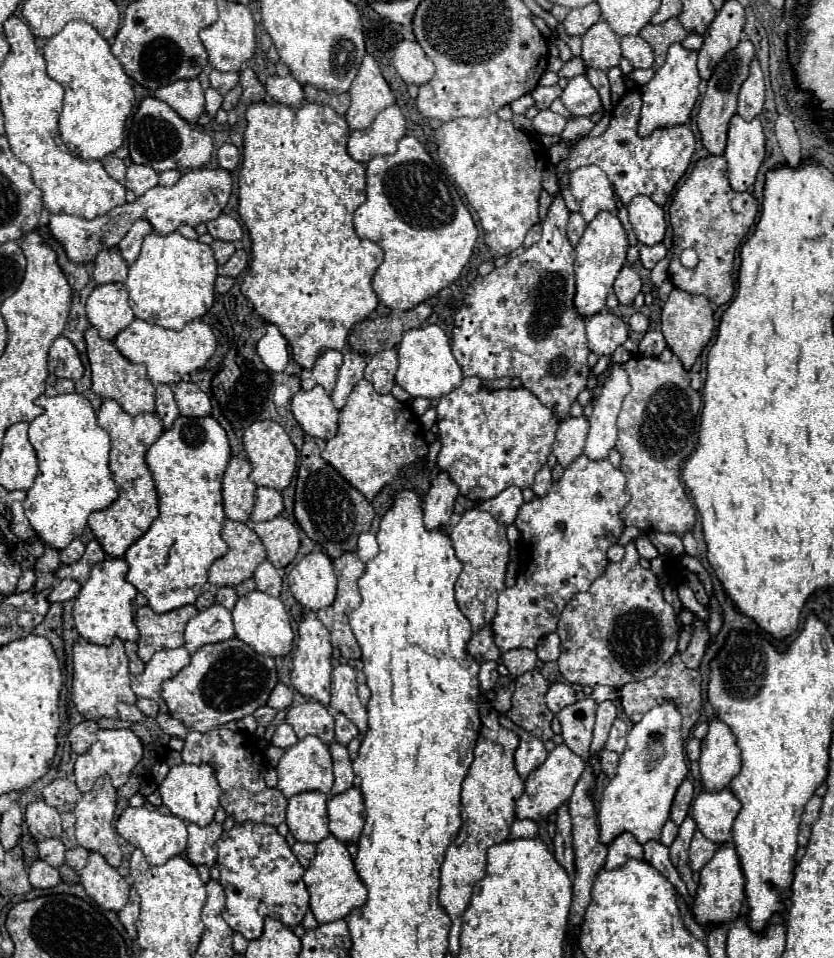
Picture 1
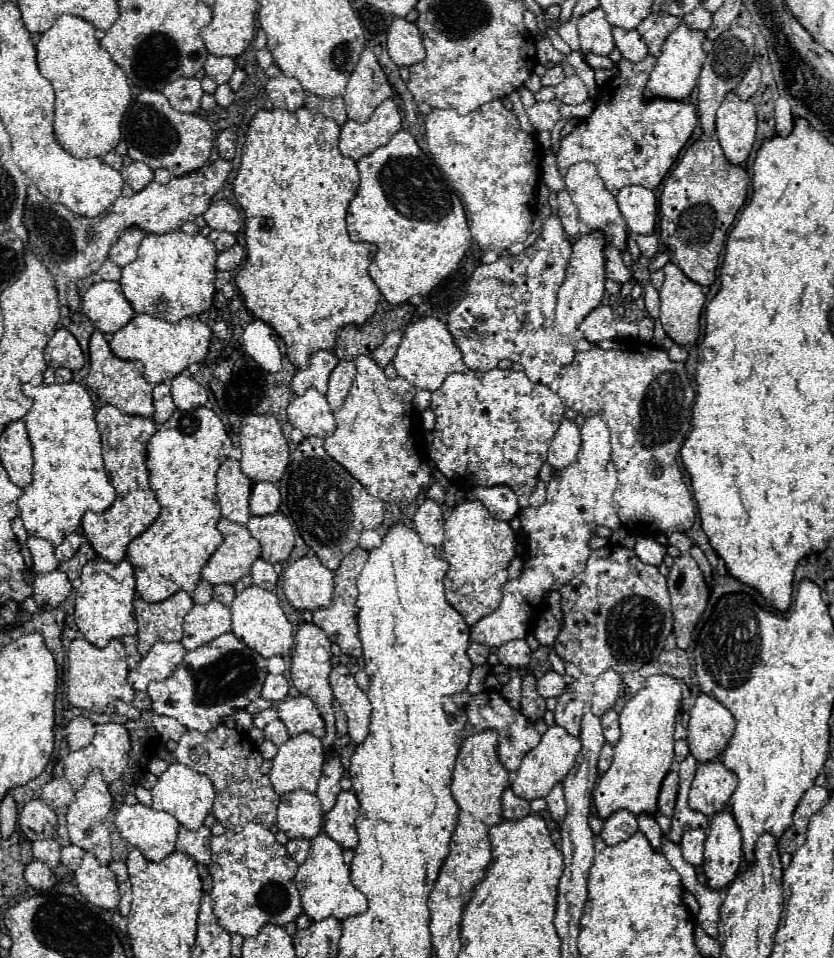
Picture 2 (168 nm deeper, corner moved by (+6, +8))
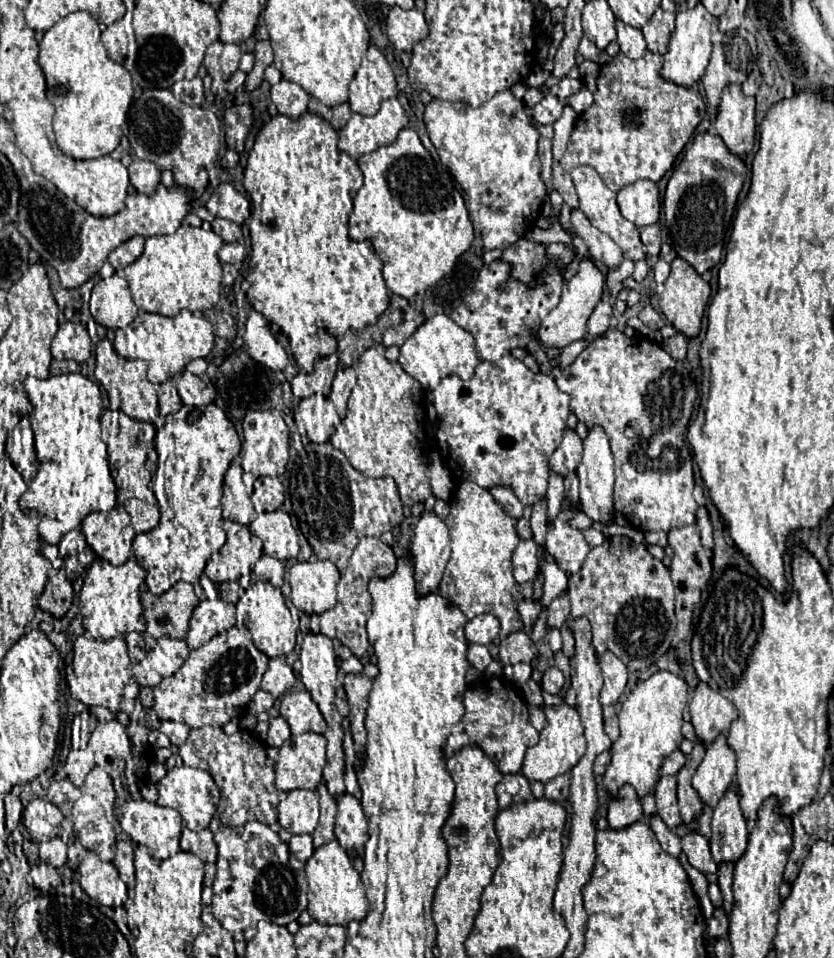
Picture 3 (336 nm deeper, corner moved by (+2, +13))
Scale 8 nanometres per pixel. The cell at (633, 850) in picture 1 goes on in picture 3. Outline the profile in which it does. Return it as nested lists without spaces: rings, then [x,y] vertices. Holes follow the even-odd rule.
[[[625,784],[617,792],[617,796],[613,796],[609,800],[609,814],[607,814],[609,826],[619,830],[619,828],[625,828],[625,826],[641,820],[641,818],[643,818],[643,812],[641,812],[639,796],[629,784]]]

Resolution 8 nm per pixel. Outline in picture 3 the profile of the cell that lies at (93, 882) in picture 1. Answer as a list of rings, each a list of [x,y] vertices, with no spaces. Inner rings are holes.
[[[89,852],[79,864],[79,882],[83,892],[103,906],[117,908],[127,900],[127,886],[119,878],[115,866],[109,862],[101,862],[95,852]]]

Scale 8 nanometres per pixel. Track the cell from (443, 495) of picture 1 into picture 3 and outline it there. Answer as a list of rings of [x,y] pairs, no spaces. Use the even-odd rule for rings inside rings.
[[[427,512],[419,518],[415,526],[415,536],[411,542],[411,560],[417,582],[417,592],[421,596],[437,592],[443,570],[449,562],[449,530],[435,512]]]

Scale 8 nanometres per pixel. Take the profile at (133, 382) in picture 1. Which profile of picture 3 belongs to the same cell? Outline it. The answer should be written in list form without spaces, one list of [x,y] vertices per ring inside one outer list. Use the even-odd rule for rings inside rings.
[[[107,338],[97,344],[95,378],[107,390],[110,403],[109,409],[123,410],[129,418],[139,420],[139,422],[151,422],[154,425],[161,422],[159,408],[157,408],[155,386],[147,380],[147,364],[143,360],[127,360],[127,358],[121,358],[113,350],[113,344]]]

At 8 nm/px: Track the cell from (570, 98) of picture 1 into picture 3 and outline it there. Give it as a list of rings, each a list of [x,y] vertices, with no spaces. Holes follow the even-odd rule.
[[[563,78],[561,82],[559,82],[559,92],[557,92],[557,96],[561,98],[561,100],[565,100],[565,98],[569,98],[571,94],[575,94],[577,90],[581,90],[581,80],[573,80],[573,78]]]

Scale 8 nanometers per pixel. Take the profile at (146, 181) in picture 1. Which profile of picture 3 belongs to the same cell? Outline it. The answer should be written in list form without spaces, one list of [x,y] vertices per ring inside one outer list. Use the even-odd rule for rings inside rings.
[[[133,160],[129,164],[129,178],[137,192],[141,192],[145,196],[153,196],[153,192],[157,190],[157,186],[161,182],[161,172],[153,162]]]

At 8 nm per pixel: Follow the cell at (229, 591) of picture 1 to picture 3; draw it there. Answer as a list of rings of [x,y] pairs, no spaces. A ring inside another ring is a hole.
[[[225,582],[219,586],[219,596],[225,600],[225,602],[237,602],[239,600],[239,594],[241,594],[241,588],[233,582]]]

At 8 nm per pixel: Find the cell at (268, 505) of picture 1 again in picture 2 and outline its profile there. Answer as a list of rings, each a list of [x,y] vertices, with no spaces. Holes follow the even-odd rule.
[[[257,481],[253,485],[251,501],[249,501],[249,507],[251,507],[253,515],[275,513],[279,509],[279,503],[281,503],[281,497],[279,497],[279,489],[277,489],[275,483]]]

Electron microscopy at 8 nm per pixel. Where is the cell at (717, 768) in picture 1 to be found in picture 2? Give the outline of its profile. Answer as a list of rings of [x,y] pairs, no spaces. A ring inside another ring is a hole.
[[[699,695],[691,711],[691,721],[687,727],[687,743],[691,755],[701,763],[709,757],[721,757],[733,737],[735,717],[715,699]]]

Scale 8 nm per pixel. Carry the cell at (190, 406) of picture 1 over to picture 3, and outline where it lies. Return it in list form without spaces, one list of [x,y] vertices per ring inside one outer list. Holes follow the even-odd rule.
[[[185,370],[185,372],[177,374],[171,382],[179,390],[179,396],[181,396],[183,404],[187,404],[187,406],[199,406],[199,404],[203,404],[201,394],[207,388],[207,384],[199,376],[193,376],[191,372]]]

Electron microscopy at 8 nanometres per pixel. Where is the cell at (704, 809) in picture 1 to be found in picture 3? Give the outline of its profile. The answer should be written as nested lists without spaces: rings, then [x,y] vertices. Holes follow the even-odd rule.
[[[725,734],[717,736],[713,742],[707,744],[707,754],[693,776],[693,788],[701,796],[703,804],[715,808],[719,798],[727,792],[737,772],[735,758],[737,756],[727,744]]]

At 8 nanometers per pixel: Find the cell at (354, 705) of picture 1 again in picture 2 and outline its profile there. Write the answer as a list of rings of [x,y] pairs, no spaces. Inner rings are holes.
[[[335,665],[329,673],[329,685],[333,689],[333,697],[339,701],[343,713],[347,715],[349,735],[355,743],[363,741],[369,731],[369,717],[371,717],[371,703],[367,693],[363,693],[355,677],[345,665]]]

